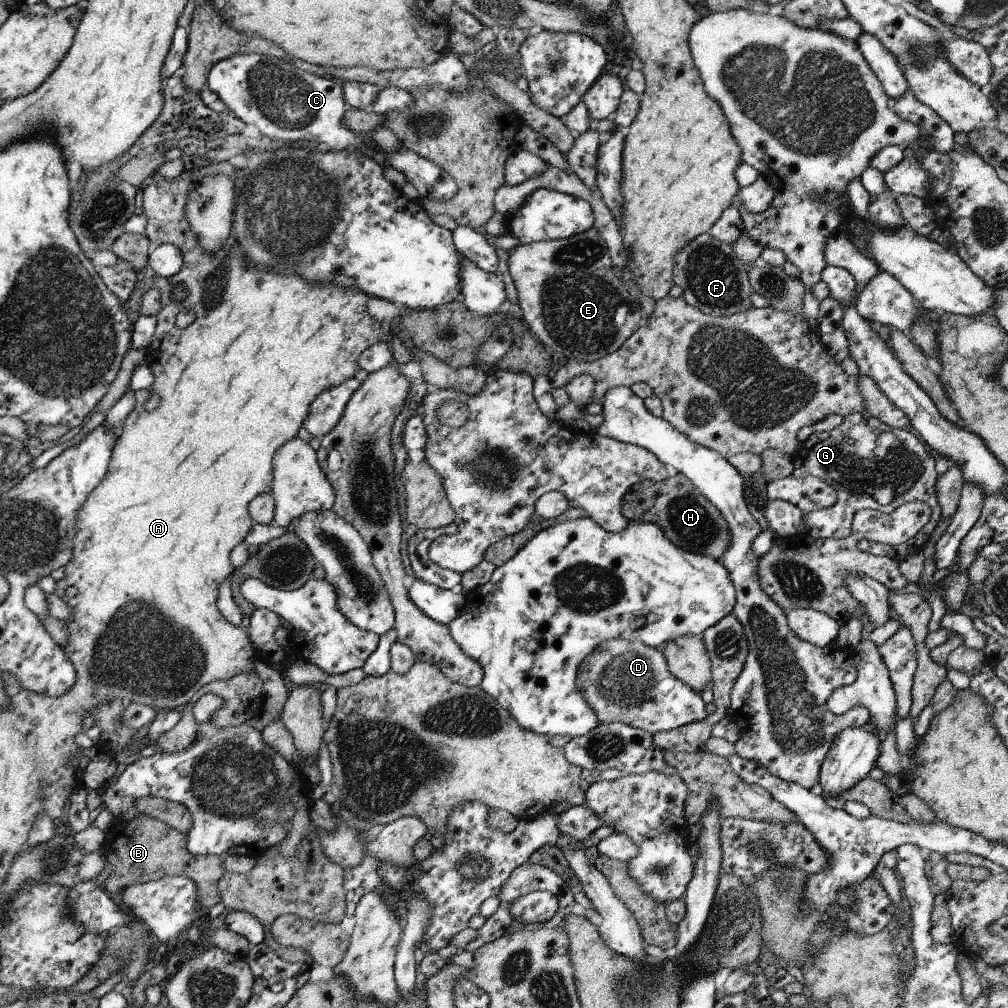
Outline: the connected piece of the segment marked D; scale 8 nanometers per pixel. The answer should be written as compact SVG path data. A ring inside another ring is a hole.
M640 638L606 640L592 654L588 654L579 665L578 676L576 676L578 690L586 698L590 710L594 710L599 723L621 722L654 735L704 720L707 716L701 693L692 690L682 680L678 680L670 672L663 652L658 648L646 646Z

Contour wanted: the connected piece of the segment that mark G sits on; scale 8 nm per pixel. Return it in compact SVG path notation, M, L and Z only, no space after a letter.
M864 413L849 414L844 422L830 432L811 431L805 441L797 445L791 456L794 463L793 475L806 478L815 476L825 480L838 492L836 504L828 509L804 513L804 531L814 538L842 539L851 533L854 514L860 509L874 509L891 513L910 501L926 502L932 514L929 522L916 536L900 545L883 545L862 539L858 550L878 557L889 557L902 561L918 554L929 541L937 522L941 518L940 504L936 498L936 482L939 474L935 468L935 458L928 452L927 444L915 431L893 429L880 420Z

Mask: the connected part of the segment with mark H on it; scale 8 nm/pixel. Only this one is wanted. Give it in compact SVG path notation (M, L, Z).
M672 472L662 480L644 480L632 486L622 499L622 514L630 520L640 520L658 525L664 536L678 548L694 554L706 554L719 560L730 546L730 530L718 508L706 500L690 479L682 473Z

